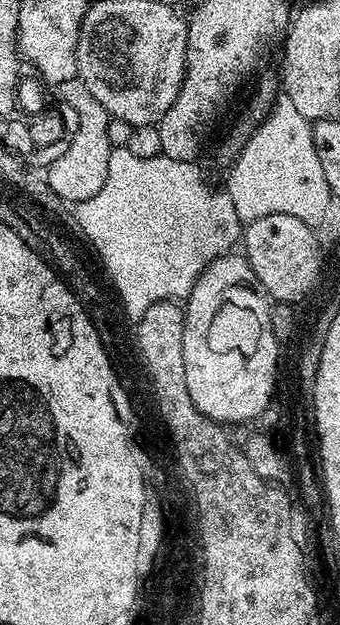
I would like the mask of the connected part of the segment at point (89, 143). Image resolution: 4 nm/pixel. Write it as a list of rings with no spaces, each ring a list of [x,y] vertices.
[[[78,78],[59,83],[56,90],[65,102],[63,105],[76,114],[78,124],[75,120],[73,138],[69,141],[62,159],[52,163],[46,170],[46,183],[55,188],[56,195],[61,201],[68,200],[71,204],[77,204],[96,196],[107,179],[108,160],[112,149],[108,134],[110,115]]]

